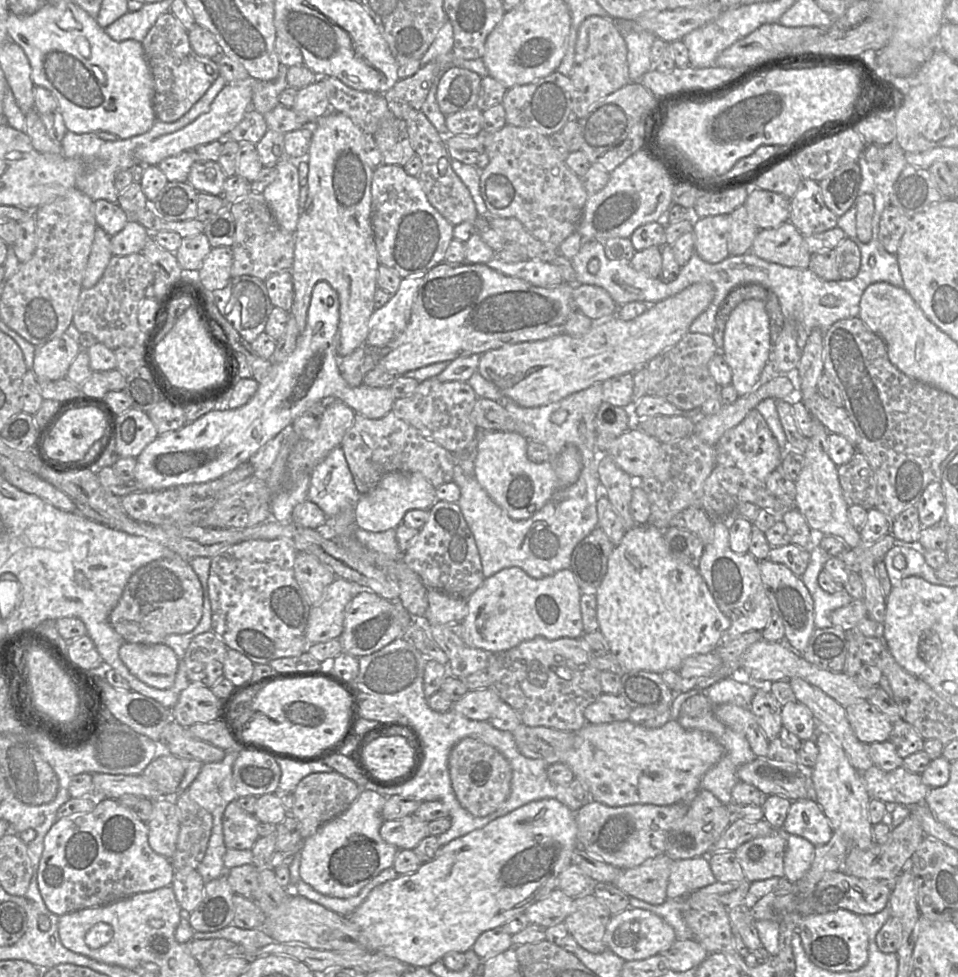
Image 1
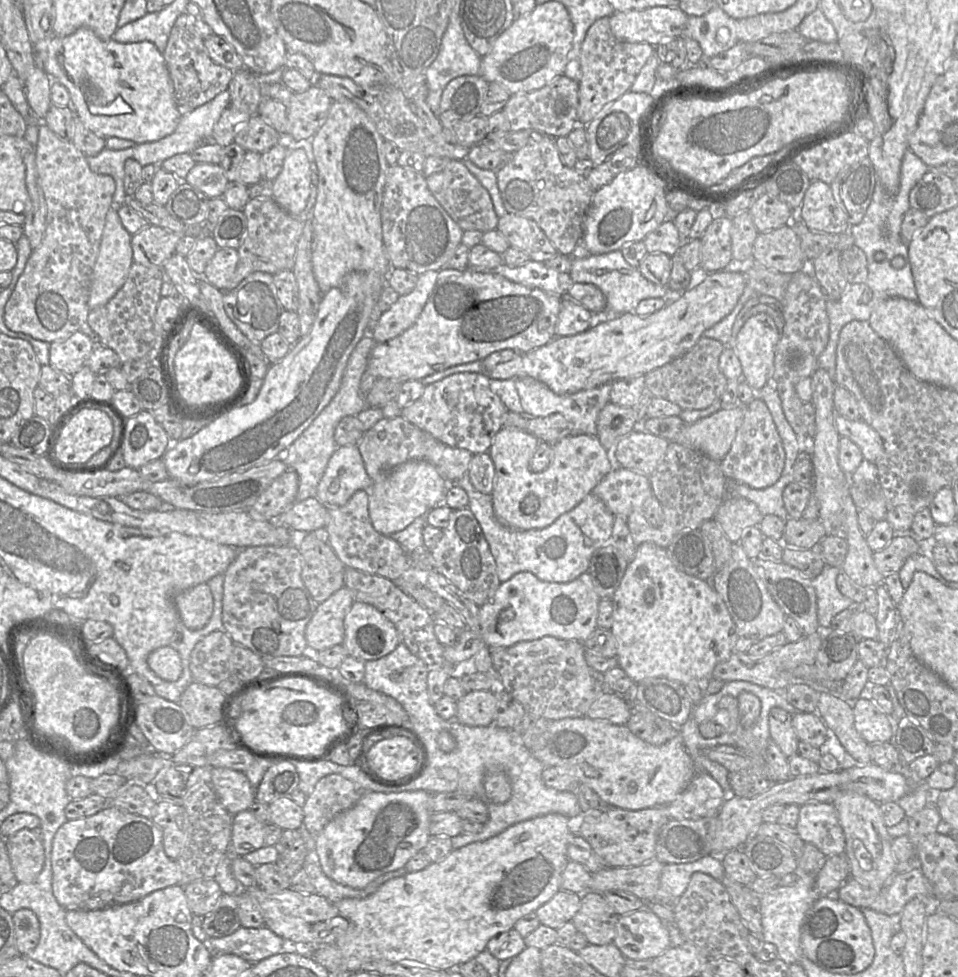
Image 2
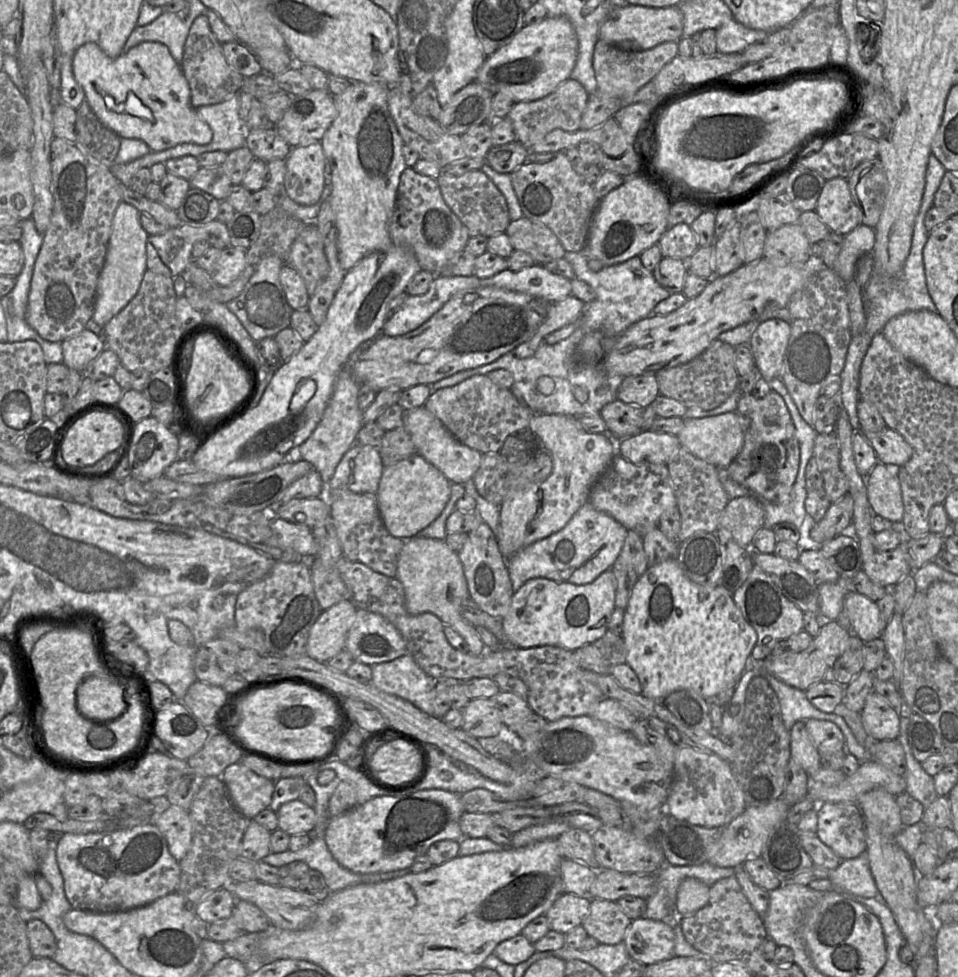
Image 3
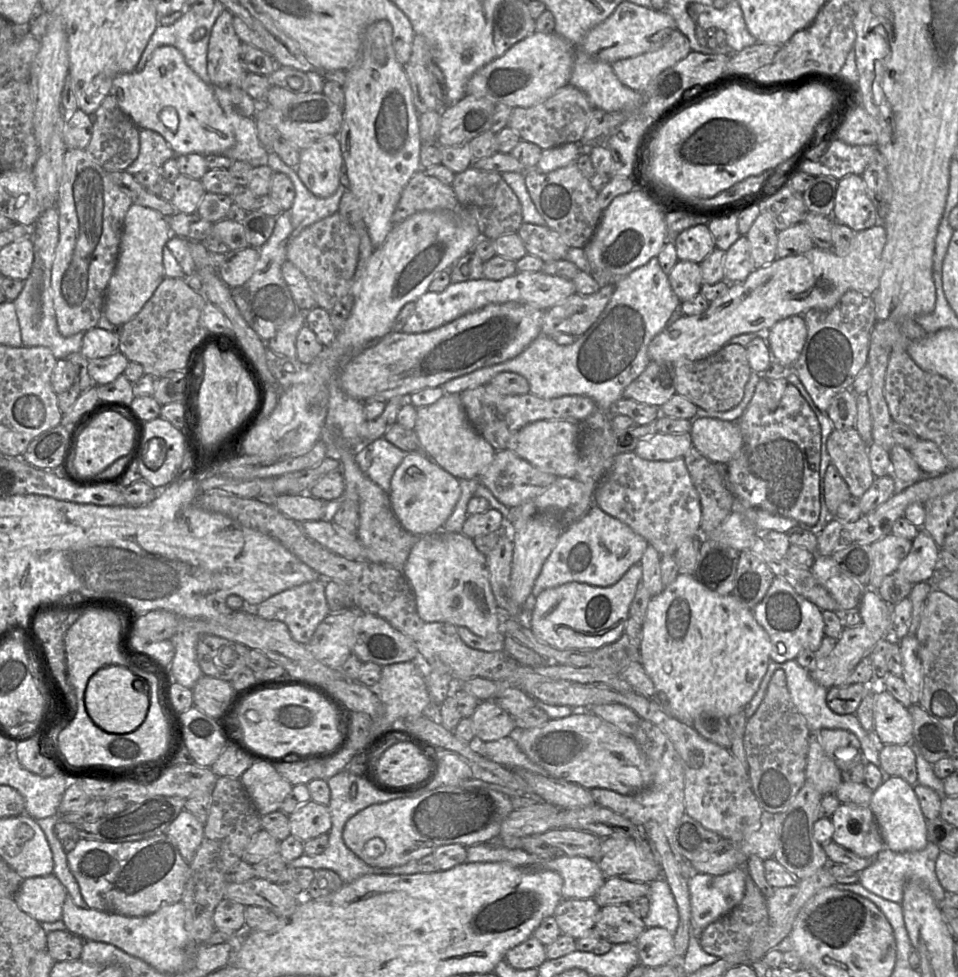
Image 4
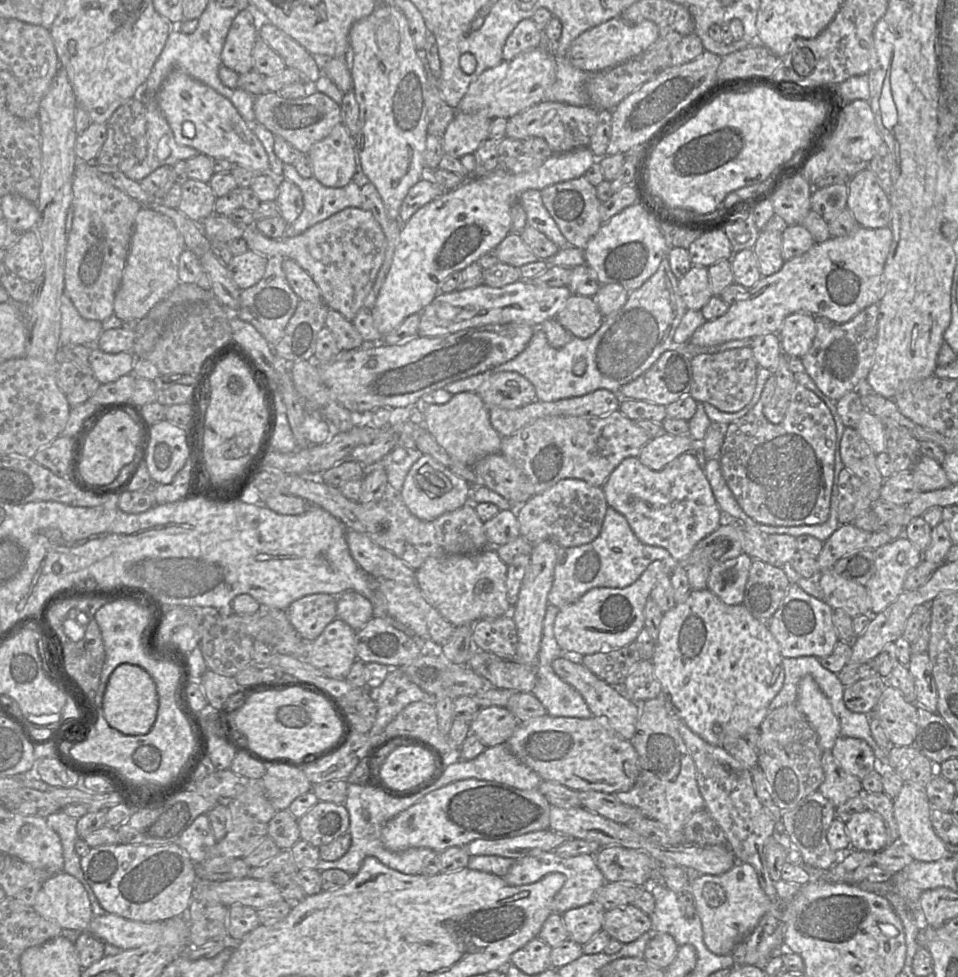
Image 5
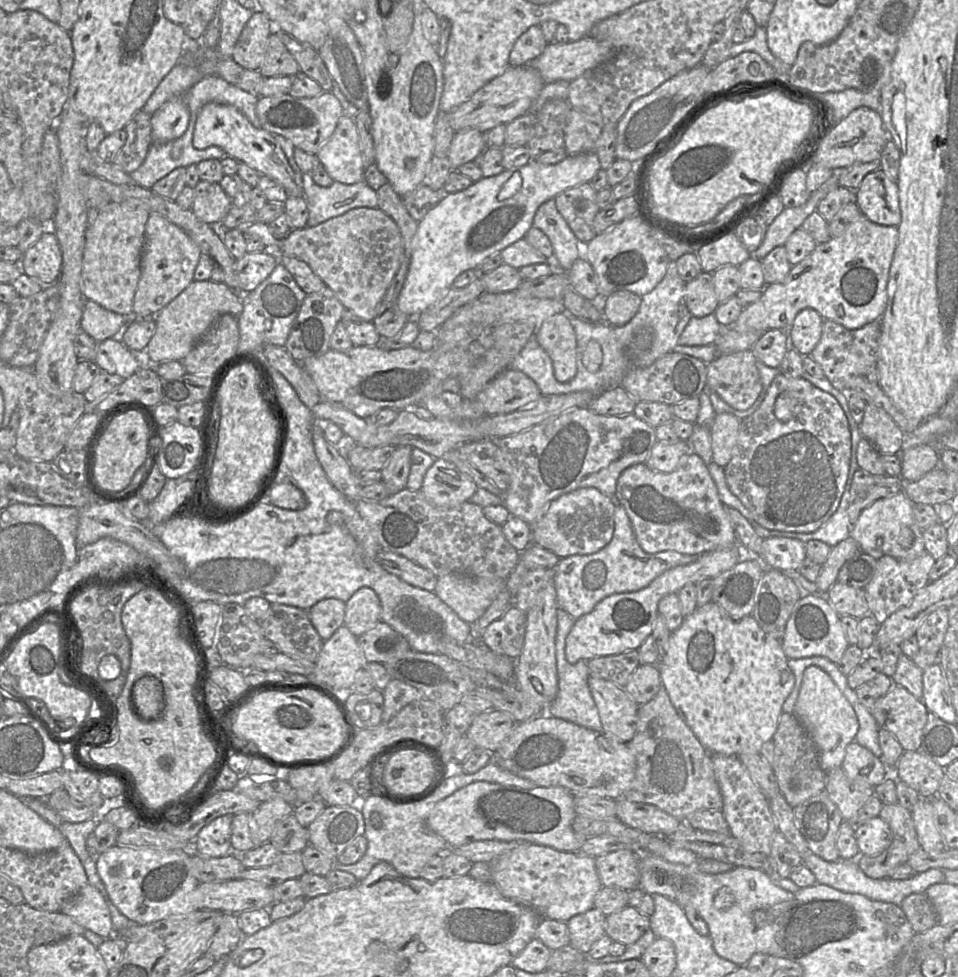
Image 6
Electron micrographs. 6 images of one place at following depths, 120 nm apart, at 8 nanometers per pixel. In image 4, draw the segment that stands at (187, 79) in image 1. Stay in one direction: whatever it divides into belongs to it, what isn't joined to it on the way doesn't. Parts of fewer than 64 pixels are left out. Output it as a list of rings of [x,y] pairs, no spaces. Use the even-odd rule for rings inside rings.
[[[224,10],[209,34],[207,71],[213,87],[240,87],[248,74],[240,59],[242,42],[234,30],[233,18]]]

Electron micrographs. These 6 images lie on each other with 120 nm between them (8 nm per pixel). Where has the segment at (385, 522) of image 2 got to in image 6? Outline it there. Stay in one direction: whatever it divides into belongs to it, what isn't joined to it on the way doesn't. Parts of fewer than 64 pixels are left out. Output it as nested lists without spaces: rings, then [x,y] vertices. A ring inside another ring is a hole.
[[[437,458],[427,470],[420,491],[432,504],[454,508],[468,501],[477,488],[474,481],[455,464]]]

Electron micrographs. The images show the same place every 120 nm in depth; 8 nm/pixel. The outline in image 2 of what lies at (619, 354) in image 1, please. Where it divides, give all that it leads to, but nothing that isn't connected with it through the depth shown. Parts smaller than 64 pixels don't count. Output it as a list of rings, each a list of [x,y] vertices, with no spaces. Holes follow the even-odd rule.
[[[718,271],[698,277],[695,285],[683,292],[683,295],[662,309],[640,316],[625,313],[615,317],[597,318],[585,332],[555,337],[547,344],[518,355],[510,361],[497,364],[485,373],[489,379],[508,380],[523,377],[533,378],[545,384],[556,394],[571,394],[581,390],[592,389],[616,380],[644,376],[645,374],[669,363],[689,351],[704,332],[729,315],[737,306],[746,286],[746,277],[738,271]]]

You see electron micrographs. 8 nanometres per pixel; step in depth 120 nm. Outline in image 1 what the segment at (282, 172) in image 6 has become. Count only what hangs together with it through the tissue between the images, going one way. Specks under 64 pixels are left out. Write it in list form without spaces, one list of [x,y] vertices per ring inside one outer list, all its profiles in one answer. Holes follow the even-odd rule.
[[[48,2],[30,15],[10,12],[6,27],[9,39],[17,43],[29,59],[34,85],[48,89],[55,96],[67,130],[78,134],[105,131],[128,139],[153,127],[157,120],[153,110],[154,80],[141,42],[114,41],[94,18],[72,2]]]

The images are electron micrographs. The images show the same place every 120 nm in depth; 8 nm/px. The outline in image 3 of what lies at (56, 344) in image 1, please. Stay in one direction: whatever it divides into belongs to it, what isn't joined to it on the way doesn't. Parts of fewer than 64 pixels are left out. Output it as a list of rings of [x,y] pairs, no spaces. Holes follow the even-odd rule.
[[[84,329],[62,343],[63,361],[69,369],[83,372],[85,367],[101,352],[106,349],[106,344],[94,332]]]

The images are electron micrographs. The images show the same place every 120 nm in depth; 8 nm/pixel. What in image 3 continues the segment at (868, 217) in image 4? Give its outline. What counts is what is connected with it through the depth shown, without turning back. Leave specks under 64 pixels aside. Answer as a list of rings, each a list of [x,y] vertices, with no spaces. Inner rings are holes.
[[[836,177],[825,182],[815,211],[837,234],[846,235],[862,224],[862,213],[852,200],[846,178]]]

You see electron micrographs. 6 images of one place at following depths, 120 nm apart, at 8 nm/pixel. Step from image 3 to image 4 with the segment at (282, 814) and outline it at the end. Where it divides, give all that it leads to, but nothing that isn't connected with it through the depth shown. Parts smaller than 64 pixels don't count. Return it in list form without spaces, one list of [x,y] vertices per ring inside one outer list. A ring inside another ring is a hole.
[[[312,800],[299,806],[288,815],[291,835],[305,842],[331,829],[331,816],[328,806]]]

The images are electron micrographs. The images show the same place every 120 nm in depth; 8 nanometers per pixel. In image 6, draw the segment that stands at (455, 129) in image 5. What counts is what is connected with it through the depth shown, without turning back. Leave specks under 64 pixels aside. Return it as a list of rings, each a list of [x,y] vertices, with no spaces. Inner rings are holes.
[[[476,129],[455,132],[448,153],[452,168],[474,161],[486,147],[484,134]]]

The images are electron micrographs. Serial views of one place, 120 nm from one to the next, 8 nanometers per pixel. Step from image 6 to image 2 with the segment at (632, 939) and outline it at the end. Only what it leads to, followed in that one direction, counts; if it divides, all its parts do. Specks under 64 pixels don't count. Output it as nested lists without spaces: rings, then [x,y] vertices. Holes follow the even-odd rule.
[[[586,891],[581,895],[581,906],[572,919],[577,931],[583,934],[589,944],[611,944],[616,935],[620,915],[607,902],[604,894]]]

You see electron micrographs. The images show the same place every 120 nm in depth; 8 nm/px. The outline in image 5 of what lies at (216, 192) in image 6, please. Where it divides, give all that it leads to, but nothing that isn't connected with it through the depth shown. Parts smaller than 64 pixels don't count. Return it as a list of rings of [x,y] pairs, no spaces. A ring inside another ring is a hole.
[[[188,179],[181,185],[181,201],[177,209],[193,221],[202,221],[214,212],[217,196],[209,183]]]

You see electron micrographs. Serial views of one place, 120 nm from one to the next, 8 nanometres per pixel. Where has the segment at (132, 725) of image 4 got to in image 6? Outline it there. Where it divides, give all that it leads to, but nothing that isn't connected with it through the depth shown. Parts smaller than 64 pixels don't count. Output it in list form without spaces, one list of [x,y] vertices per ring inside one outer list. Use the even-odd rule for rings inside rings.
[[[153,676],[139,678],[132,687],[132,709],[142,721],[156,720],[164,710],[164,691],[161,682]]]

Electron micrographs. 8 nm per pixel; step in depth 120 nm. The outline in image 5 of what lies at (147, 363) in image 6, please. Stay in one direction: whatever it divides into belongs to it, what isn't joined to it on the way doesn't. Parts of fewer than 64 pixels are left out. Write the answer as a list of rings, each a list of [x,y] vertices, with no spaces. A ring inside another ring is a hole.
[[[96,345],[87,346],[91,347],[90,364],[93,375],[101,384],[115,382],[121,376],[133,373],[136,358],[132,352],[110,354]]]

